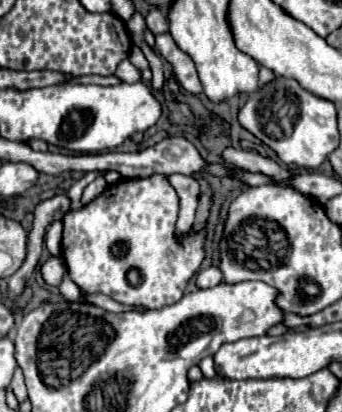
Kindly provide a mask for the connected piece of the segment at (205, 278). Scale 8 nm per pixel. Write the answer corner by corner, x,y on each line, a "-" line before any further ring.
212,264
210,268
200,270
195,278
199,288
210,288
222,282
223,274
219,269
219,266

